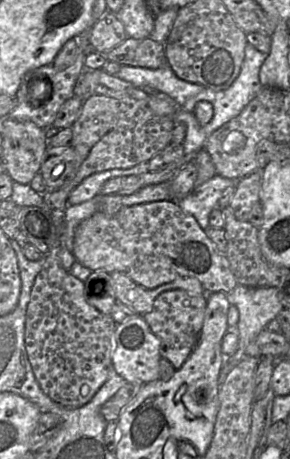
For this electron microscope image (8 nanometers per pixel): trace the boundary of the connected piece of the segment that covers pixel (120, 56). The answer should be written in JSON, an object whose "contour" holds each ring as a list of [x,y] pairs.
{"contour":[[[126,38],[117,47],[100,53],[120,65],[158,69],[167,64],[164,44],[150,38]]]}

